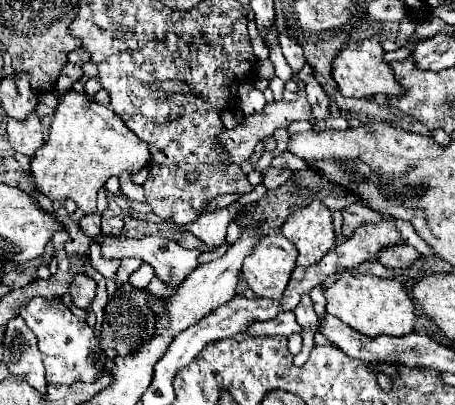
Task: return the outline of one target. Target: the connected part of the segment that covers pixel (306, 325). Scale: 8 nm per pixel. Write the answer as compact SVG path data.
M305 294L299 302L299 306L295 308L295 316L297 316L297 322L299 326L303 326L301 330L301 338L303 338L303 350L295 356L295 366L303 366L315 346L315 326L317 326L317 314L313 310L313 302L311 298Z

